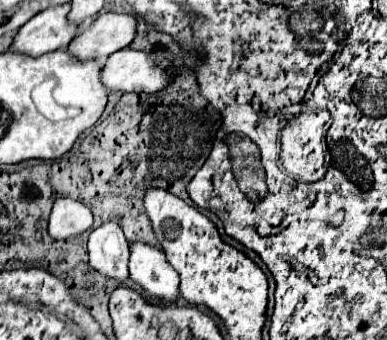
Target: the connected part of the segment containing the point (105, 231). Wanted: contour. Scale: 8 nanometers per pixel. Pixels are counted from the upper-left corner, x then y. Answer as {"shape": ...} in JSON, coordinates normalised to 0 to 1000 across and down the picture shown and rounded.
{"shape":[[[279,650],[238,674],[227,703],[227,738],[238,791],[305,826],[331,821],[336,721],[300,650]]]}

